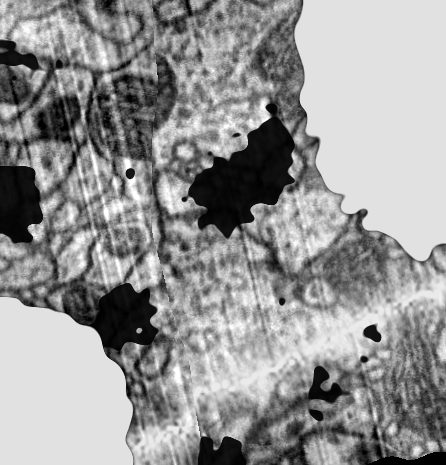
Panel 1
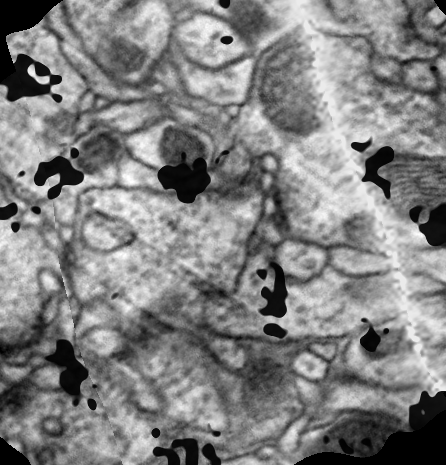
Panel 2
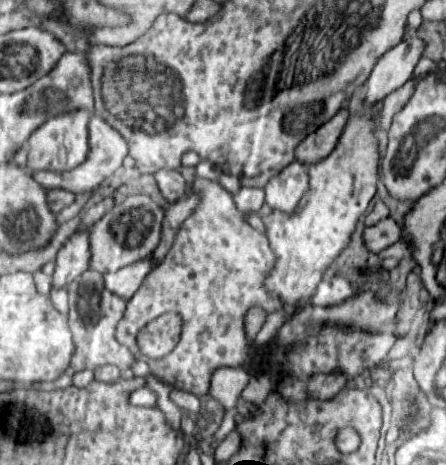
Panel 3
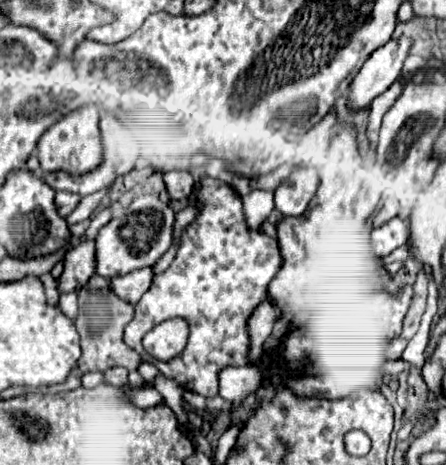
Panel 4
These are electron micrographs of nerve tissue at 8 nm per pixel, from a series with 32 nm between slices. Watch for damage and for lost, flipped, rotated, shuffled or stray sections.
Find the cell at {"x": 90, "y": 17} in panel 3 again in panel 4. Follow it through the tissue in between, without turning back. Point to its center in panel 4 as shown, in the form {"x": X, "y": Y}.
{"x": 58, "y": 9}

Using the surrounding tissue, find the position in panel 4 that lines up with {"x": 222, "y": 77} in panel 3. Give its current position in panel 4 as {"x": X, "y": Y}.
{"x": 212, "y": 76}

